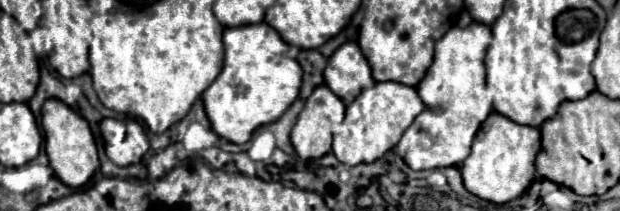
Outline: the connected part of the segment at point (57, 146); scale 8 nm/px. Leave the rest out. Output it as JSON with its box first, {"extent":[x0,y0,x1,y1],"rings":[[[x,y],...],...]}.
{"extent":[42,99,98,189],"rings":[[[48,99],[42,105],[42,129],[46,137],[46,155],[56,177],[74,189],[86,185],[92,173],[98,169],[98,151],[88,121],[60,99]]]}

